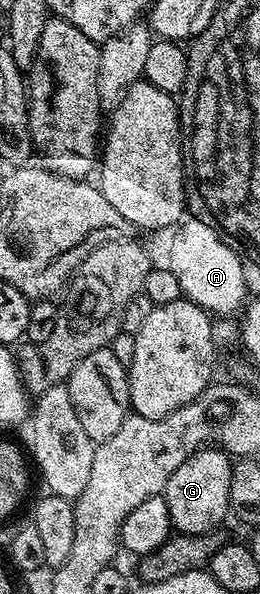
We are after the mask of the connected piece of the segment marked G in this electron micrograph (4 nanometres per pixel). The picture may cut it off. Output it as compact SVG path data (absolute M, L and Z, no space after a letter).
M214 447L198 449L173 475L161 494L167 500L172 526L179 533L210 533L220 528L231 507L231 467L233 461L223 450Z

